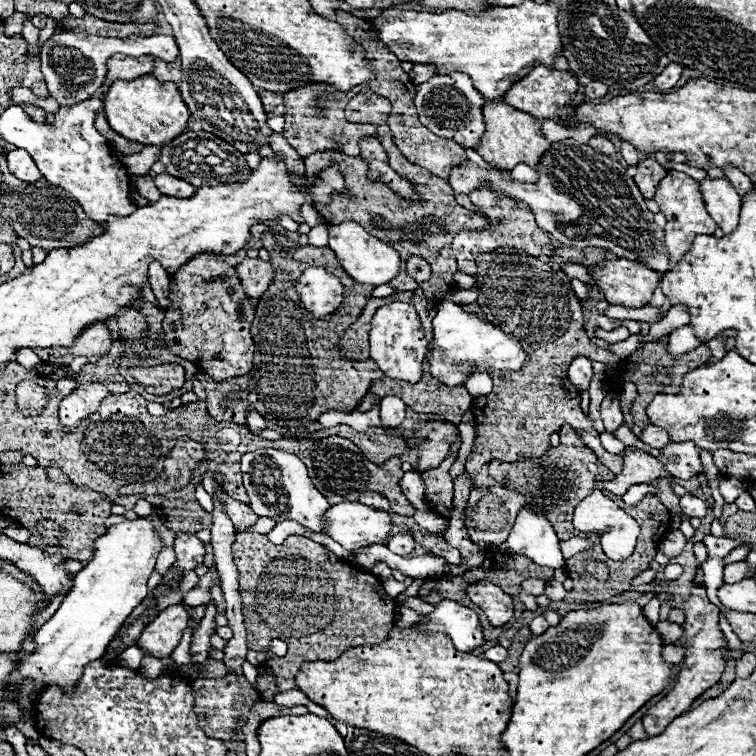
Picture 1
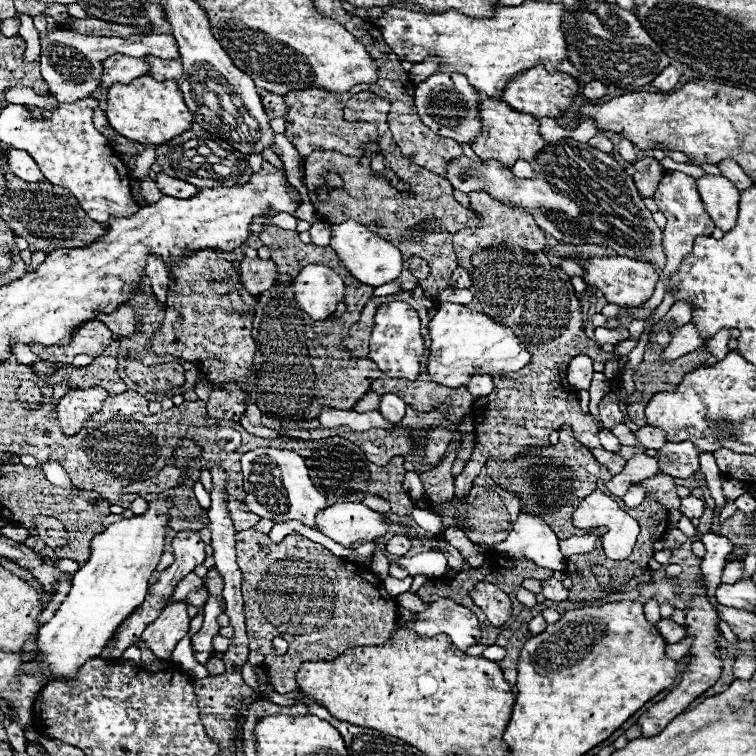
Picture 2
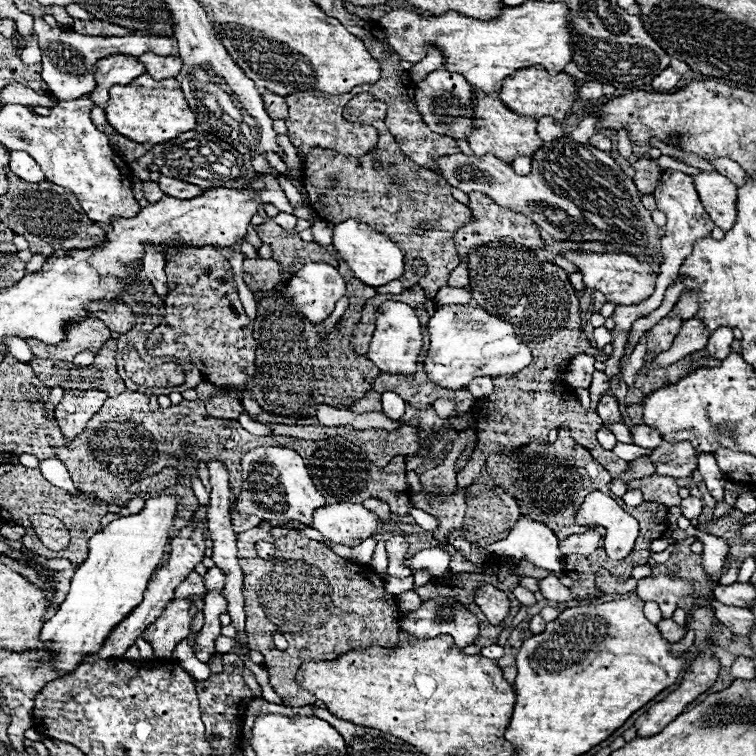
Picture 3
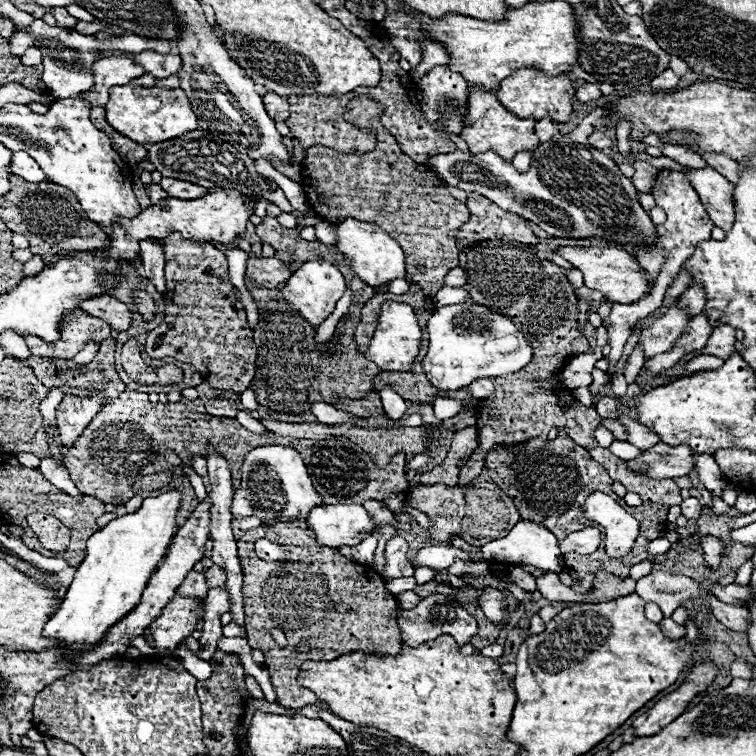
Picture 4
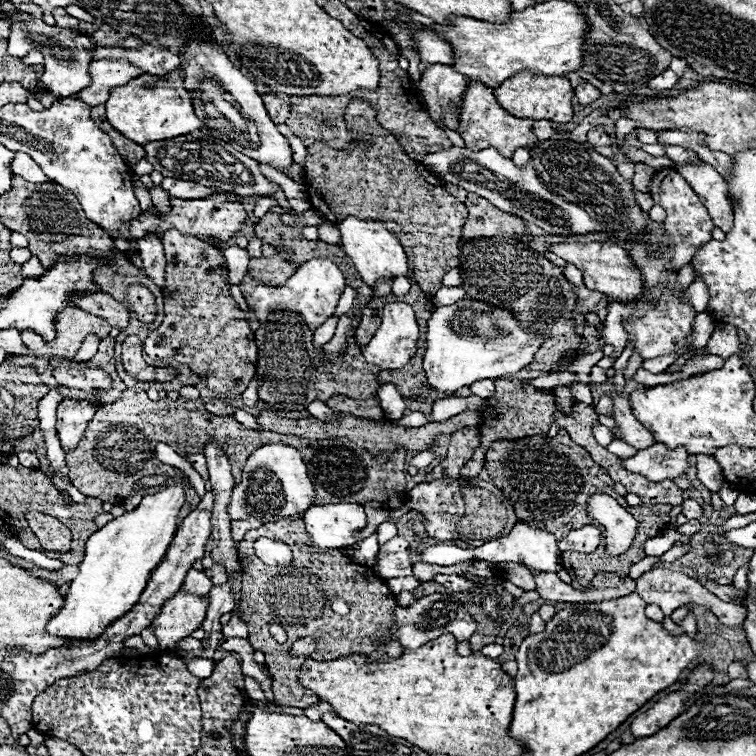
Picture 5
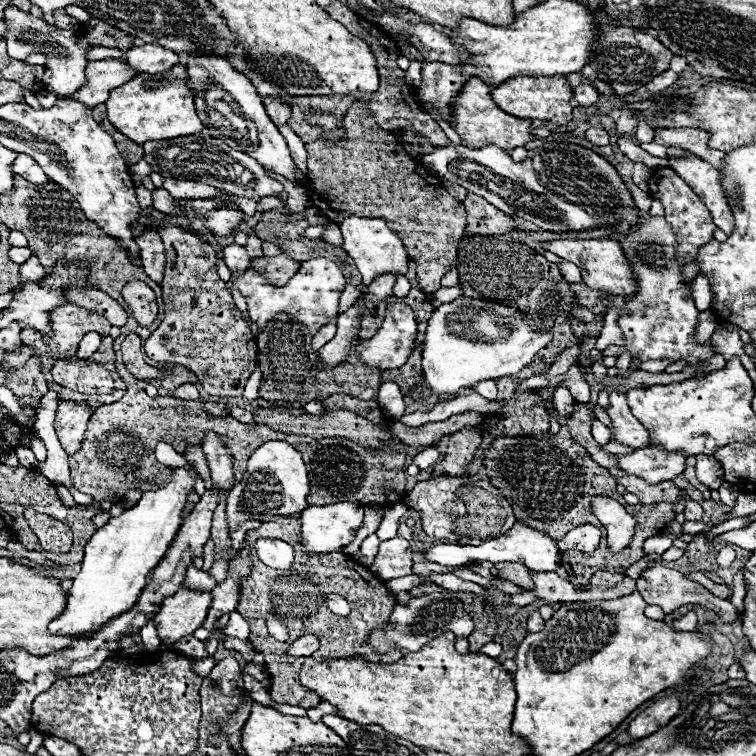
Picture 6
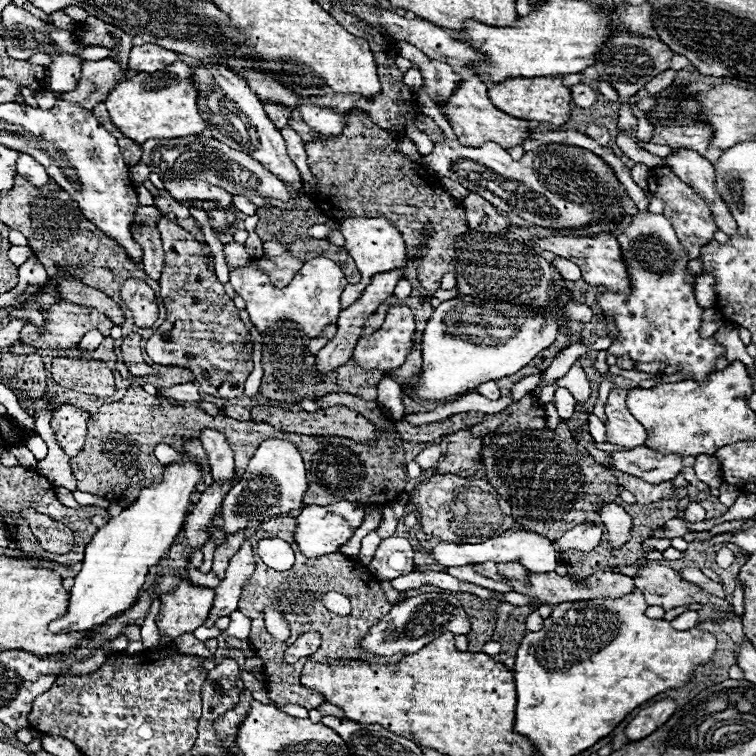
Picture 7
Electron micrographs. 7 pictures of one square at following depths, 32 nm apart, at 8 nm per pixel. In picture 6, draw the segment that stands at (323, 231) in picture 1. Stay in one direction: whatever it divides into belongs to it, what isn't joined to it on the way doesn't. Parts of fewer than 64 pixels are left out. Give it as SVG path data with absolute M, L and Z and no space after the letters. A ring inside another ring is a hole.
M330 224L322 236L322 240L326 240L328 244L334 244L334 246L340 246L342 244L342 234L340 234L340 228L336 224Z

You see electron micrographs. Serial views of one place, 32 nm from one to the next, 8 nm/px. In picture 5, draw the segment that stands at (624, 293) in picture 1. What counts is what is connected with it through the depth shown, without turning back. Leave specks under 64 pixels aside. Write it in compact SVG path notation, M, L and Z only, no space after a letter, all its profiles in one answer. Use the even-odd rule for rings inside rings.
M560 242L552 244L550 252L558 254L566 262L572 262L582 270L584 284L590 290L604 292L610 300L622 300L630 302L636 300L642 294L642 278L634 266L634 262L628 258L626 250L620 248L616 242L590 242L590 244L578 244L578 242Z

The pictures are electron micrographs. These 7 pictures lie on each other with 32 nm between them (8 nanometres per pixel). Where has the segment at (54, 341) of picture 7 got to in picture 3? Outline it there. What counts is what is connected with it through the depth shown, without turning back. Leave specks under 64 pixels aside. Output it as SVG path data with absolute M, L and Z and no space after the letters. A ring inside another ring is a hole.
M82 318L78 322L72 322L66 326L64 332L64 342L62 344L54 344L54 346L46 346L42 342L38 342L36 338L28 338L28 346L32 350L34 356L38 358L52 358L52 360L64 360L64 362L72 362L72 358L82 352L82 350L100 350L104 342L110 340L110 328L94 318Z

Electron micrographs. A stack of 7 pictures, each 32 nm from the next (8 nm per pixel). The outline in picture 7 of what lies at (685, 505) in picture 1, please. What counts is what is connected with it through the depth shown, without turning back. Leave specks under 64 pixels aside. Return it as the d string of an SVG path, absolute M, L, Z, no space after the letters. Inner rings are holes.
M688 504L688 508L684 510L684 520L688 522L704 522L706 520L706 512L700 504Z

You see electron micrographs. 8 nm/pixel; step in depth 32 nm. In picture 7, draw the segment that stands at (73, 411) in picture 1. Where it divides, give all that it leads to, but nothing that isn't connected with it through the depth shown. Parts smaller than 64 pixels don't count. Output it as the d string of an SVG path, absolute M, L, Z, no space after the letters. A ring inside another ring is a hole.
M62 404L60 408L54 410L50 426L54 430L54 436L60 444L60 448L66 452L68 458L74 458L84 450L88 418L90 418L90 414L82 412L76 406Z

